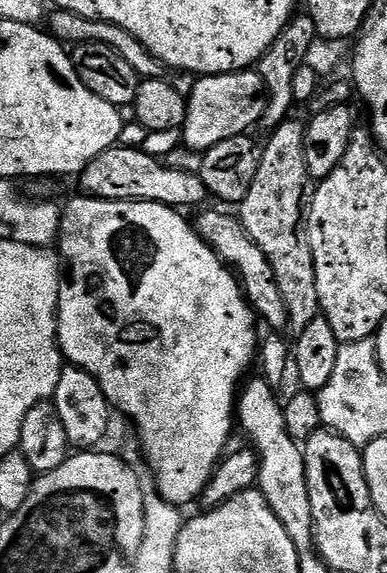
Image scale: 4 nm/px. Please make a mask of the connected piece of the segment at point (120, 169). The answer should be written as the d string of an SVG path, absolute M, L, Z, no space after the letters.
M113 146L102 150L92 159L78 180L85 193L97 196L99 200L141 200L164 204L168 208L185 210L209 199L206 186L202 178L195 171L187 172L184 168L171 168L160 160L155 160L148 152L140 148L120 148Z

